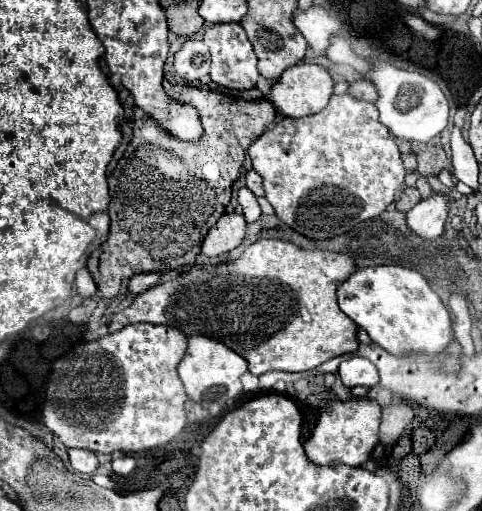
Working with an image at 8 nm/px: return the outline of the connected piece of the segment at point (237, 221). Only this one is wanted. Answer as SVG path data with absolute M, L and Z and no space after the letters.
M225 213L207 233L201 253L207 257L219 257L241 245L245 237L245 219L237 213Z

